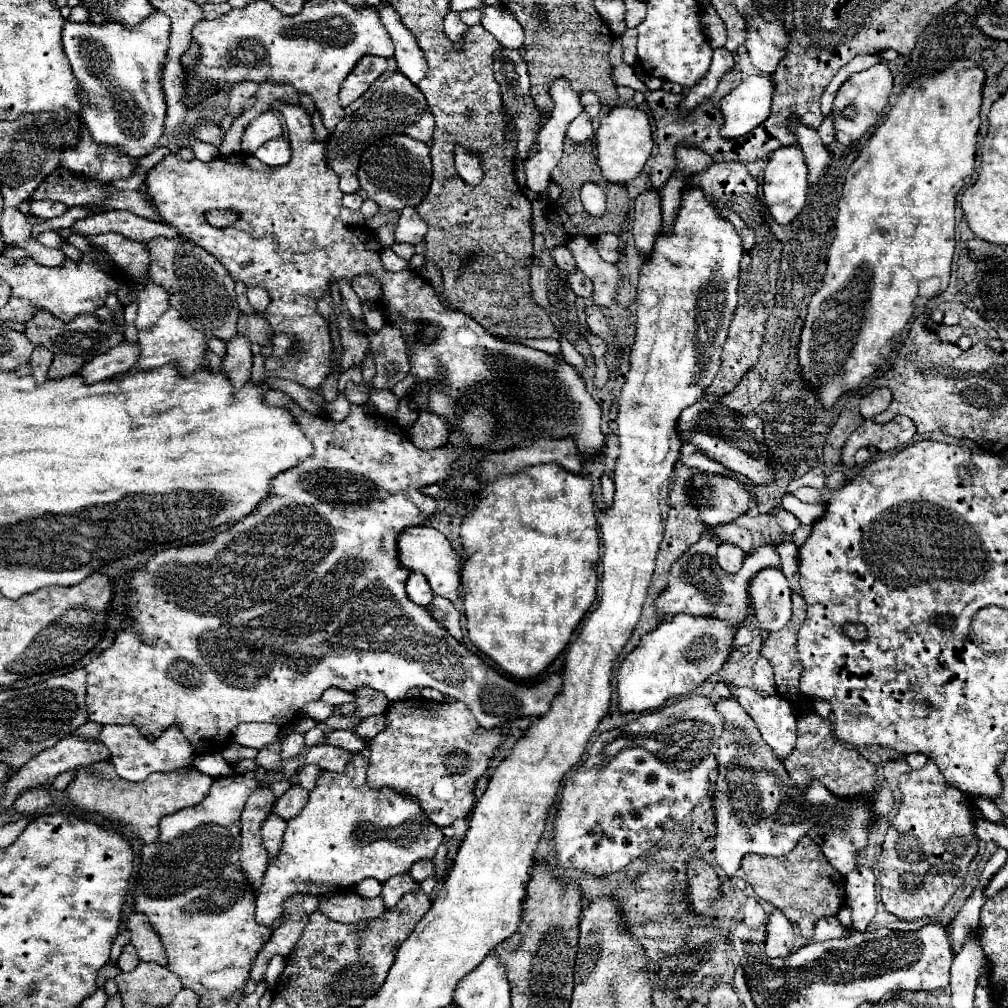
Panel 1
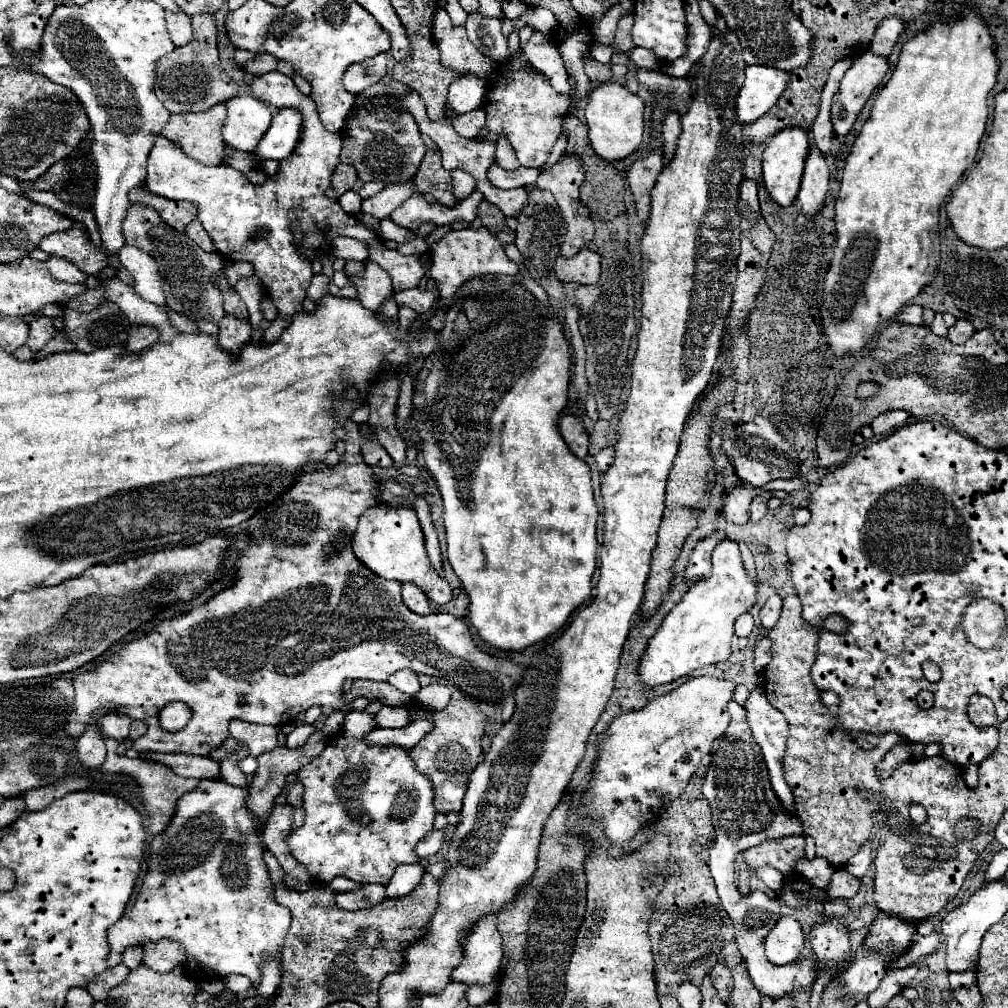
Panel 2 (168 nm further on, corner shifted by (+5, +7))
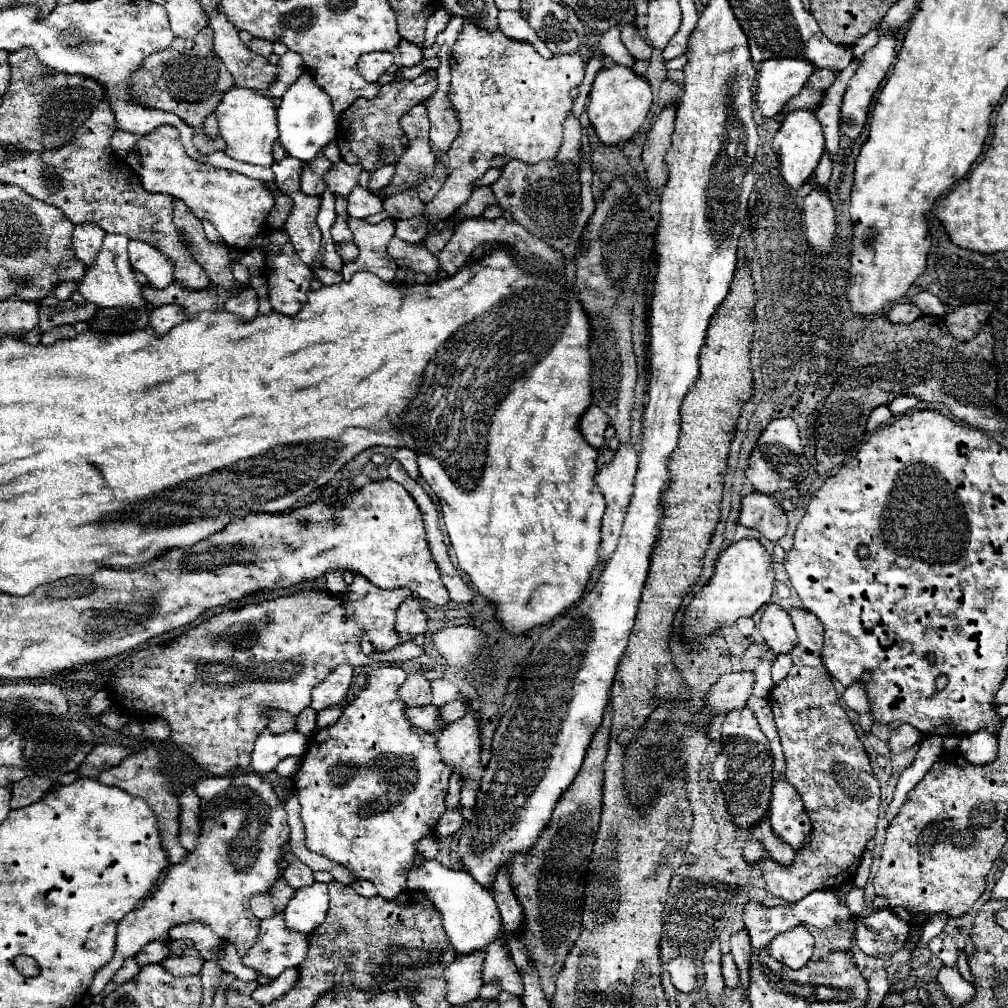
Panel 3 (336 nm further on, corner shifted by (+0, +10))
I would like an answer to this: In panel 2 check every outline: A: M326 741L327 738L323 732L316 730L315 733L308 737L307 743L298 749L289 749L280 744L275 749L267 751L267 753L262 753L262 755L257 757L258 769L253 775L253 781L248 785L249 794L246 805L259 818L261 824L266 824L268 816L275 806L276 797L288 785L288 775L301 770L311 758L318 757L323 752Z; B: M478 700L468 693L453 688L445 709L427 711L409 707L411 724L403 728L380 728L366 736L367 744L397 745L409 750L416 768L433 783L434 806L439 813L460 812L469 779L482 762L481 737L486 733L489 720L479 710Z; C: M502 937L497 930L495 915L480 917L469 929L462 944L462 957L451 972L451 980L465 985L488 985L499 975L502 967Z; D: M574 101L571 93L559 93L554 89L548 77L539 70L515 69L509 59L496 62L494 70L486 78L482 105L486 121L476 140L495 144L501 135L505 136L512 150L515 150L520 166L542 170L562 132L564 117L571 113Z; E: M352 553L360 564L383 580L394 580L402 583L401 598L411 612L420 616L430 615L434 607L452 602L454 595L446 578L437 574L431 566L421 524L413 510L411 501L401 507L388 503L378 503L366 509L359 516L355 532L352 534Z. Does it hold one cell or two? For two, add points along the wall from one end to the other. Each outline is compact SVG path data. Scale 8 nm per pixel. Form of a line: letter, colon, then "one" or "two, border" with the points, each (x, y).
A: one
B: two, border (411, 722), (417, 717), (429, 717), (433, 721), (434, 726), (418, 743), (407, 749)
C: one
D: one
E: two, border (402, 584), (414, 584), (422, 591), (433, 607)

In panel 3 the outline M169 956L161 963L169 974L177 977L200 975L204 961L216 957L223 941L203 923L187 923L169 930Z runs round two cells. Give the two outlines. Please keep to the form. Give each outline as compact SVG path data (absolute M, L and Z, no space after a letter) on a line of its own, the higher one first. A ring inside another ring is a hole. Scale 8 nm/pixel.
M187 923L169 930L170 939L190 939L194 941L196 950L200 952L205 961L216 957L220 948L224 947L223 941L203 923Z
M170 939L167 941L169 956L161 963L169 974L177 977L200 975L204 958L196 950L190 939Z

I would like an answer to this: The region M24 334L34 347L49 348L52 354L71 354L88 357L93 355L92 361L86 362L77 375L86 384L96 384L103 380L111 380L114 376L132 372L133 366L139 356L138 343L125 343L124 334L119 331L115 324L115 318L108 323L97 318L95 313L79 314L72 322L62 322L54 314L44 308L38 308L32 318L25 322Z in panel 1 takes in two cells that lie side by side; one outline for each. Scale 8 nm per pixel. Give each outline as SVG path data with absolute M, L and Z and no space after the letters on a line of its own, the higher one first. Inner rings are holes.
M38 308L34 312L32 318L25 322L24 334L28 341L31 342L34 347L49 348L52 354L71 354L88 357L88 355L104 354L109 351L110 348L120 344L124 340L124 334L119 331L115 324L115 318L111 318L108 323L103 322L97 318L95 313L79 314L72 322L62 322L59 318L56 318L54 314L46 311L44 308Z
M121 342L104 354L97 355L92 361L86 362L77 375L90 385L132 372L139 350L138 343Z

